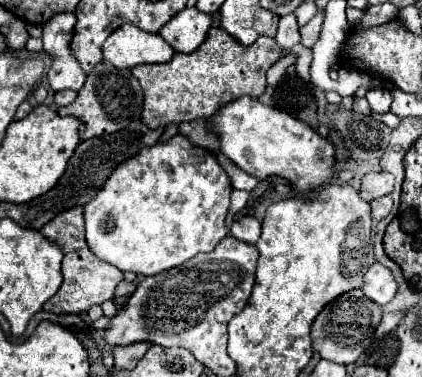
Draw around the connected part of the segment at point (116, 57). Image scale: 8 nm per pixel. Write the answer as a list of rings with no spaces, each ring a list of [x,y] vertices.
[[[124,24],[104,42],[104,60],[120,68],[138,64],[158,64],[172,60],[172,46],[160,36],[134,24]]]

